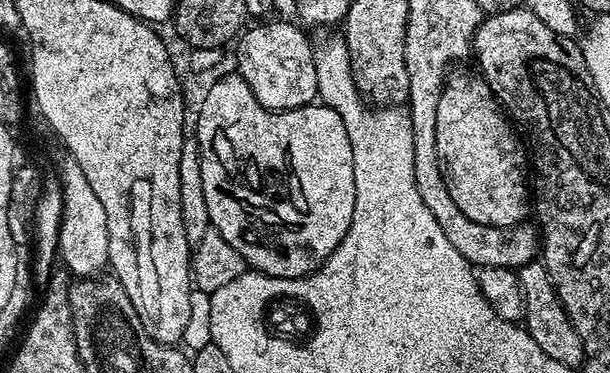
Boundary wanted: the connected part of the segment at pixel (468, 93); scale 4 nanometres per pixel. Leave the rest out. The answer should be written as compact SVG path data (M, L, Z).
M456 69L448 72L437 106L436 158L440 162L445 184L455 205L459 205L459 209L463 209L463 213L467 213L471 221L479 221L479 225L516 227L526 222L525 214L528 211L530 214L531 175L527 170L527 151L523 143L521 148L516 134L518 132L514 124L507 118L493 90L485 84L480 74L468 75L467 72Z

